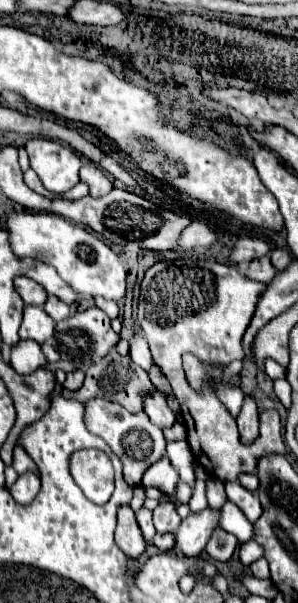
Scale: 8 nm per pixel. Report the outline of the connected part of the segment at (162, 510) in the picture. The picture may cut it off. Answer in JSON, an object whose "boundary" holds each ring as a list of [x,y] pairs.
{"boundary":[[[162,500],[154,508],[154,526],[156,526],[156,532],[160,534],[166,534],[166,532],[174,534],[174,530],[180,526],[180,516],[172,500]]]}

